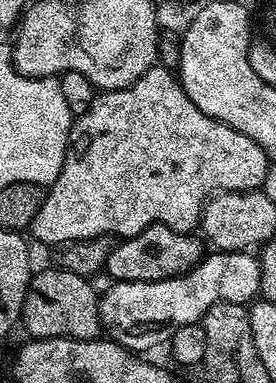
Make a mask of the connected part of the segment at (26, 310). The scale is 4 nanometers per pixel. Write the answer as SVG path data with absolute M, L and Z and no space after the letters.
M63 268L56 270L37 269L28 282L28 291L22 300L19 325L24 326L29 339L34 338L77 338L86 340L99 338L100 300L98 290L87 278Z

